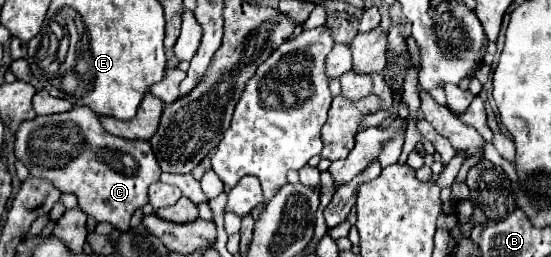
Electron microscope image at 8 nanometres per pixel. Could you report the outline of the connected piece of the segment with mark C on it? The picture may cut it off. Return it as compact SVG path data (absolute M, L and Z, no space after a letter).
M72 108L62 114L36 116L34 120L22 122L16 132L16 158L28 168L32 176L50 180L62 194L76 194L78 206L86 216L94 218L96 222L108 222L116 230L124 232L130 228L134 210L148 204L148 186L162 174L148 142L126 140L108 134L90 108Z

